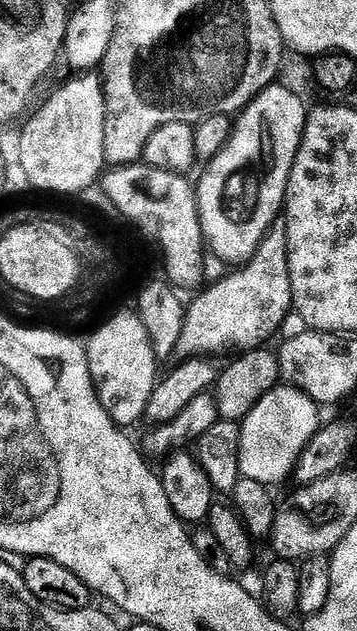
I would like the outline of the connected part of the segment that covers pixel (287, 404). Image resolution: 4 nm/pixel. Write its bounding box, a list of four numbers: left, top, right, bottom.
[240,385,322,485]

